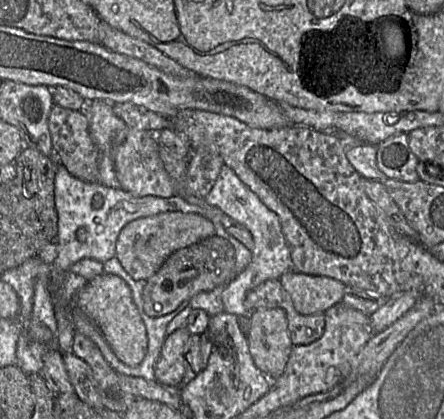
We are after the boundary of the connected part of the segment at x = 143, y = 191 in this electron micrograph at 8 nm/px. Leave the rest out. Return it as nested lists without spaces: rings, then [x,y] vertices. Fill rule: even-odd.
[[[128,129],[124,140],[115,148],[114,166],[120,189],[133,196],[172,197],[175,185],[159,155],[160,144],[154,133]]]

